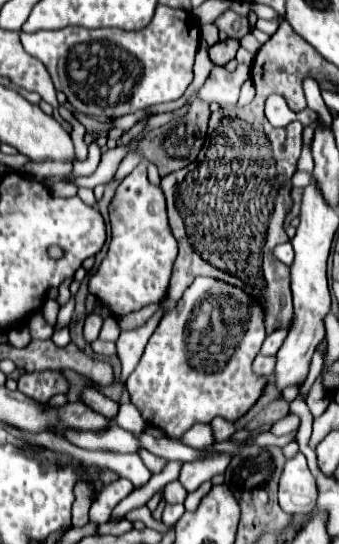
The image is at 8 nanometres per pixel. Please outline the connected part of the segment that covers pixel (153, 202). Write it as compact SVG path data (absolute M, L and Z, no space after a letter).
M147 161L137 165L117 185L109 203L109 223L109 251L89 279L89 293L93 293L113 317L121 317L161 301L169 289L171 269L177 257L177 241L169 229L165 197L159 185L149 183Z

